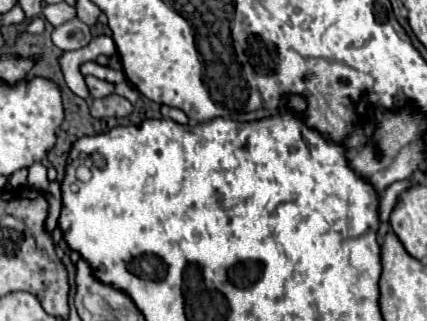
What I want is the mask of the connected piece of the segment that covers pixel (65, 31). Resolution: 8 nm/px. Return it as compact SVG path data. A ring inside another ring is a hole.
M78 18L66 22L64 26L54 28L51 33L51 39L60 50L76 50L86 46L92 39L90 27L84 22L80 22Z

